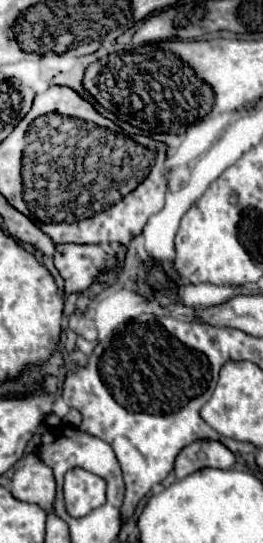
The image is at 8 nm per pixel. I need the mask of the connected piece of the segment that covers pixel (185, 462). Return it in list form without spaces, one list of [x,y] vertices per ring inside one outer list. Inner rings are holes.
[[[196,440],[190,446],[186,446],[174,462],[174,474],[176,478],[184,478],[196,470],[202,468],[232,468],[234,466],[234,454],[224,448],[224,444],[214,440]]]

